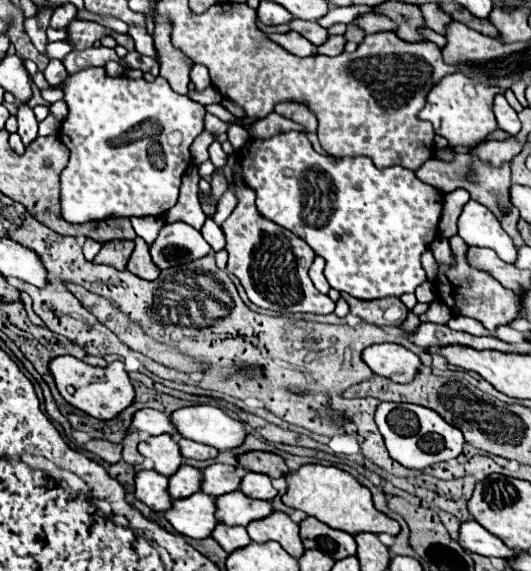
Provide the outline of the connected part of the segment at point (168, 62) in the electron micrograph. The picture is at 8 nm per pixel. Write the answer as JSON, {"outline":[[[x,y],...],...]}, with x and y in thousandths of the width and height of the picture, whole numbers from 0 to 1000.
{"outline":[[[299,30],[292,37],[288,79],[296,89],[299,131],[318,142],[318,149],[330,163],[352,166],[356,124],[363,117],[363,107],[341,86],[326,82],[326,75],[322,75],[322,33],[318,30]]]}

